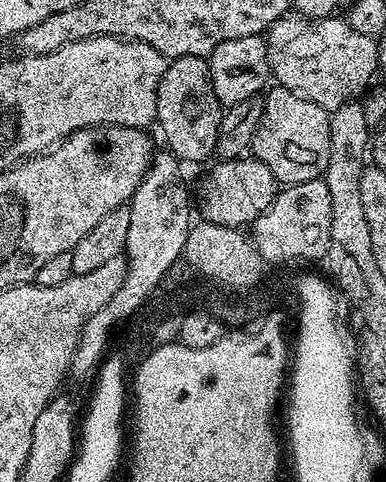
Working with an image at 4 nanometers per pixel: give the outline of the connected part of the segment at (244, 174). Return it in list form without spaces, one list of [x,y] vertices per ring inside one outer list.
[[[254,157],[220,160],[216,164],[199,183],[195,200],[198,216],[206,223],[231,228],[241,229],[254,223],[275,200],[278,179],[273,177],[267,165]]]

